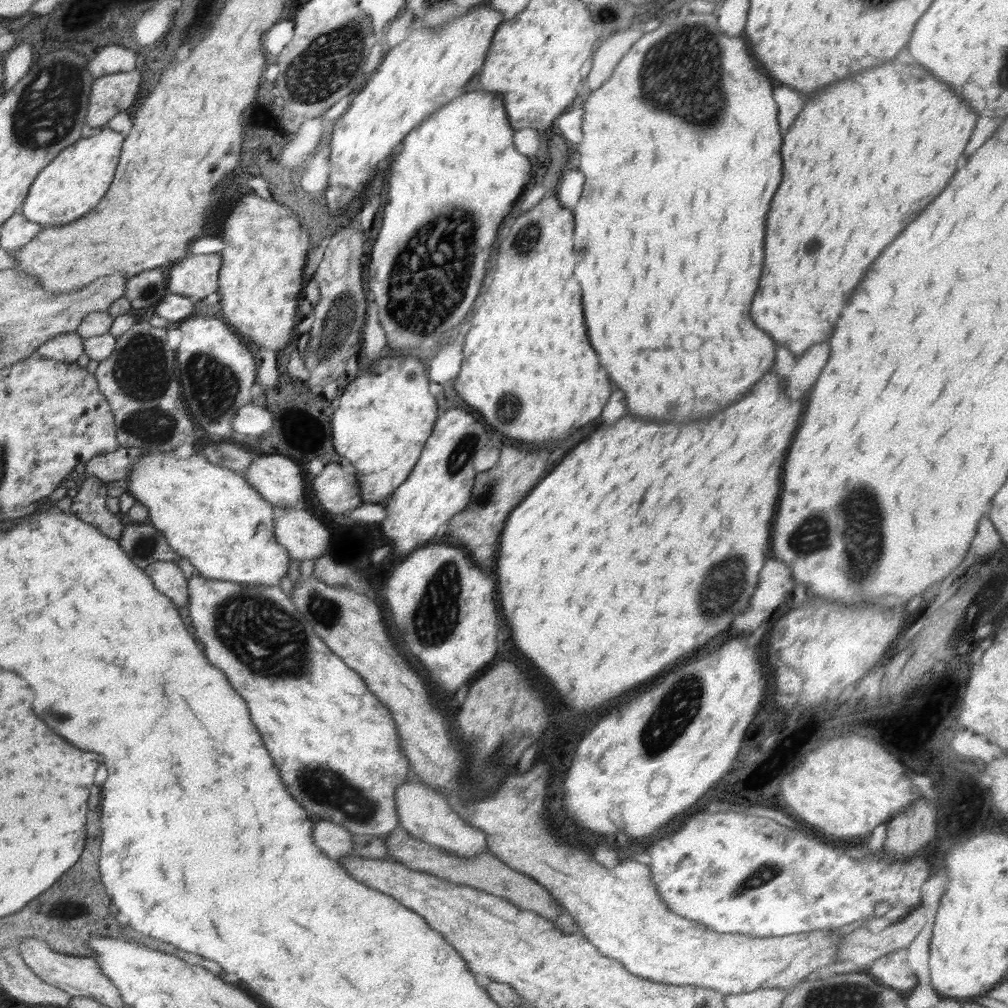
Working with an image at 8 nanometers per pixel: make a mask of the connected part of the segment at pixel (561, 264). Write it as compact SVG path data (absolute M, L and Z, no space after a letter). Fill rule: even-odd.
M556 194L542 198L532 209L520 214L510 229L510 238L500 246L492 284L482 296L478 312L469 320L470 332L464 336L456 392L470 406L469 410L484 420L492 434L498 432L508 441L516 438L526 444L544 446L564 441L576 428L600 416L612 394L608 372L600 366L600 356L586 336L582 290L574 279L572 236L574 214L558 204Z

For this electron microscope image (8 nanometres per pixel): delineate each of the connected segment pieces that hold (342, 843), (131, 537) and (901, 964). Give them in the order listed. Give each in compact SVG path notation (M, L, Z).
M321 819L314 822L312 841L328 858L338 861L338 858L344 856L356 856L352 833L330 820Z
M148 522L125 526L118 542L126 556L141 569L162 561L178 563L181 558L171 550L164 534Z
M904 949L882 955L877 961L874 961L868 975L877 979L882 985L898 991L914 988L918 980L914 976L914 972L910 970L906 956L908 954Z

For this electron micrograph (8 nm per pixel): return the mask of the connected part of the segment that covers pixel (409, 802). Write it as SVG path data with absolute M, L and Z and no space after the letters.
M414 774L409 775L408 780L404 780L404 784L400 784L396 788L394 805L398 811L399 825L410 836L436 846L444 852L450 852L460 858L474 858L486 850L494 849L492 840L484 831L473 825L468 826L458 813L451 809L447 799L440 792L422 784Z

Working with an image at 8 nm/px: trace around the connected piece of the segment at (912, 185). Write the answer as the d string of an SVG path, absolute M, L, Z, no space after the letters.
M896 58L890 62L880 64L878 68L868 68L862 70L850 78L844 78L840 82L834 82L822 90L818 90L814 96L808 98L808 104L802 108L802 112L796 116L794 124L790 126L788 134L784 136L782 142L782 168L784 168L784 178L782 184L772 200L770 206L770 214L768 214L768 226L766 226L766 234L764 240L764 270L762 270L762 280L760 280L760 288L756 290L754 302L752 302L752 318L756 322L758 328L766 330L774 340L778 343L786 345L790 348L796 358L800 358L800 354L804 352L816 342L826 340L832 330L834 330L834 322L838 320L838 314L844 308L846 298L852 294L854 286L860 282L860 278L864 276L866 268L874 262L874 258L882 253L886 248L886 244L892 243L892 240L916 218L918 212L922 212L932 198L936 198L944 186L948 184L948 180L952 178L952 174L956 172L956 160L962 160L962 152L966 150L966 145L972 136L974 124L978 120L976 114L972 114L974 110L968 106L968 102L964 97L960 97L950 83L938 80L936 76L926 70L926 67L913 63L900 63Z

